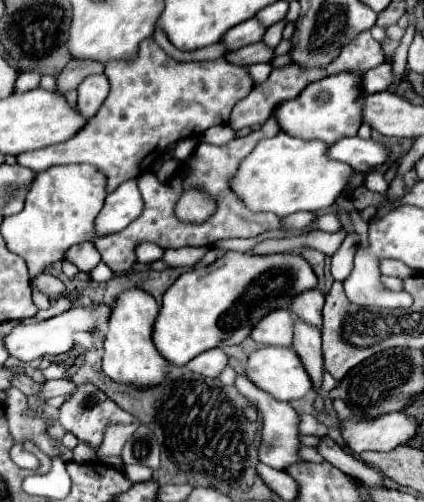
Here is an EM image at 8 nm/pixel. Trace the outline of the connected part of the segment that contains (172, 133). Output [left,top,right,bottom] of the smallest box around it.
[18,37,254,193]

